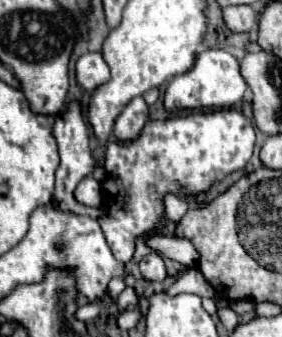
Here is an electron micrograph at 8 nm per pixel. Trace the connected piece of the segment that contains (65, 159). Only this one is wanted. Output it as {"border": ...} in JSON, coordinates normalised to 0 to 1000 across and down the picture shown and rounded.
{"border":[[[252,303],[238,315],[238,326],[223,338],[202,344],[195,356],[195,374],[188,374],[188,404],[202,409],[202,427],[209,427],[209,463],[216,463],[216,481],[209,481],[209,499],[202,499],[202,528],[195,528],[195,576],[188,576],[188,611],[202,623],[223,623],[223,629],[273,629],[273,635],[309,635],[309,629],[330,629],[337,617],[316,617],[316,611],[294,611],[266,593],[259,570],[266,570],[266,552],[330,510],[337,499],[337,475],[323,463],[323,415],[316,415],[316,374],[294,350],[294,332],[287,332],[287,315],[273,303]]]}

